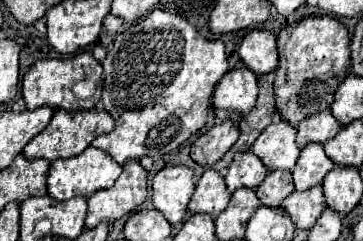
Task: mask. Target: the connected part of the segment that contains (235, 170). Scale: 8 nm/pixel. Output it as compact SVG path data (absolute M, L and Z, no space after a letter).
M239 152L235 154L235 160L231 162L225 182L227 190L235 192L239 188L257 188L261 180L267 176L267 168L261 164L261 160L253 152Z

